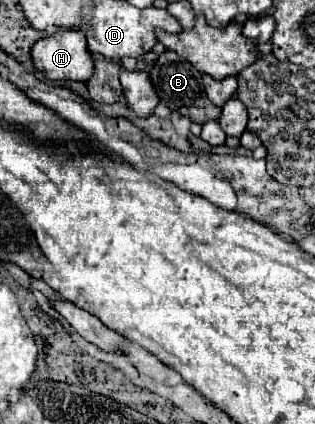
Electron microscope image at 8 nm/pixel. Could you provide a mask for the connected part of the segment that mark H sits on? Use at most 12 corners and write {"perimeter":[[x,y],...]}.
{"perimeter":[[81,31],[45,37],[31,49],[49,79],[87,81],[93,57]]}

